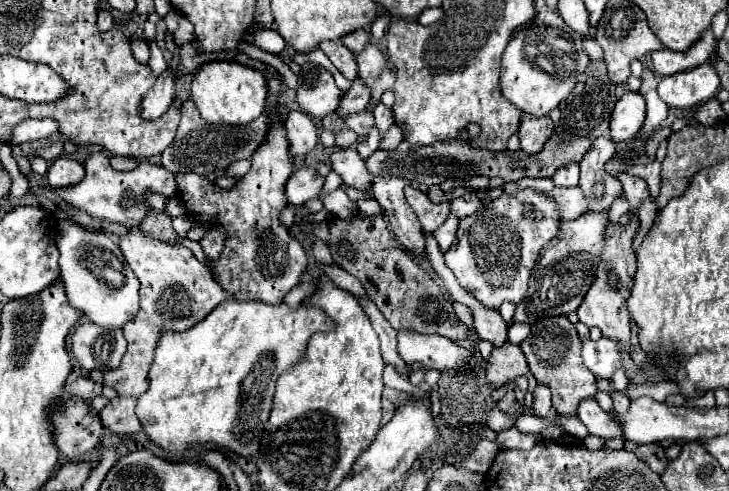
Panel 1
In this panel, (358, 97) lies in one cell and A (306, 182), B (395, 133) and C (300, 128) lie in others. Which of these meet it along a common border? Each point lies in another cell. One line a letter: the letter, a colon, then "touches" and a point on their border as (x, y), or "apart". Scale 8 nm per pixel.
A: apart
B: apart
C: apart

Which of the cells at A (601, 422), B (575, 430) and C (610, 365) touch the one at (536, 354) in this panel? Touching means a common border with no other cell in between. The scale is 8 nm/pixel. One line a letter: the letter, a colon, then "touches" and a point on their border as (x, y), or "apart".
A: touches (582, 401)
B: touches (565, 415)
C: touches (585, 364)

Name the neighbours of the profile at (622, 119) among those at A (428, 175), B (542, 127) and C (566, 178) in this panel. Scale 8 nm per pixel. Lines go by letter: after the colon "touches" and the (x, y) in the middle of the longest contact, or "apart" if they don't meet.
A: touches (610, 116)
B: apart
C: apart

